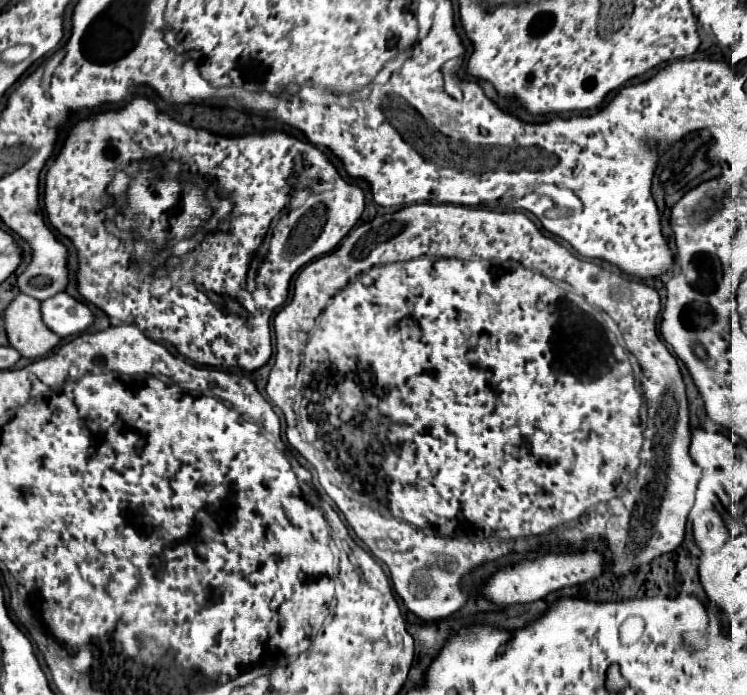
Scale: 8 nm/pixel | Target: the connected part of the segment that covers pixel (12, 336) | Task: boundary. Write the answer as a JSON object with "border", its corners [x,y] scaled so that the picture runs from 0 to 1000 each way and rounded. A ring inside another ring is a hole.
{"border":[[[24,423],[8,440],[5,472],[13,498],[19,498],[32,515],[56,515],[80,492],[80,486],[59,469],[54,435],[35,423]]]}

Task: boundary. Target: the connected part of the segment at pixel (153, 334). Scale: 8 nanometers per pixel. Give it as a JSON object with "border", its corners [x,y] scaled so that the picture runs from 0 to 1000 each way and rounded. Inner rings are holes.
{"border":[[[182,135],[171,150],[158,158],[145,158],[134,164],[123,164],[99,176],[91,187],[83,216],[67,230],[62,247],[62,271],[59,271],[59,299],[64,319],[88,340],[102,357],[104,368],[104,391],[102,391],[102,414],[104,423],[145,452],[153,463],[173,459],[174,466],[190,472],[195,483],[214,494],[226,494],[236,506],[256,521],[284,527],[284,529],[311,529],[321,535],[340,535],[351,529],[364,512],[361,495],[361,455],[378,440],[386,429],[386,414],[391,403],[391,383],[410,383],[412,377],[394,377],[391,368],[396,363],[444,363],[450,351],[469,334],[469,328],[479,319],[487,305],[487,276],[477,262],[469,262],[455,253],[452,242],[439,230],[439,224],[415,204],[407,204],[380,187],[353,187],[337,190],[329,196],[289,196],[278,187],[257,184],[244,178],[217,161],[209,144]],[[212,222],[225,222],[244,233],[246,245],[265,250],[286,250],[295,262],[295,273],[313,285],[316,296],[311,305],[311,317],[295,322],[292,337],[278,337],[270,351],[252,363],[244,371],[228,371],[220,386],[214,386],[206,397],[179,397],[179,386],[174,383],[177,368],[171,357],[163,357],[161,345],[142,334],[137,314],[137,294],[131,291],[142,268],[153,256],[158,245],[166,245],[174,230],[193,230]],[[399,271],[415,271],[407,294],[396,299],[388,296]],[[364,328],[364,348],[353,377],[345,386],[345,414],[332,423],[329,417],[329,394],[337,371],[343,368],[340,357],[345,357],[359,331]]]}

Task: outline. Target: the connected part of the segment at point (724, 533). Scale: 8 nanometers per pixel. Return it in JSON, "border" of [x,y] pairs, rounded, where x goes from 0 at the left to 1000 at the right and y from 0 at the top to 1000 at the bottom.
{"border":[[[956,734],[942,737],[929,748],[929,777],[940,794],[956,794],[975,777],[975,763],[967,742]]]}

